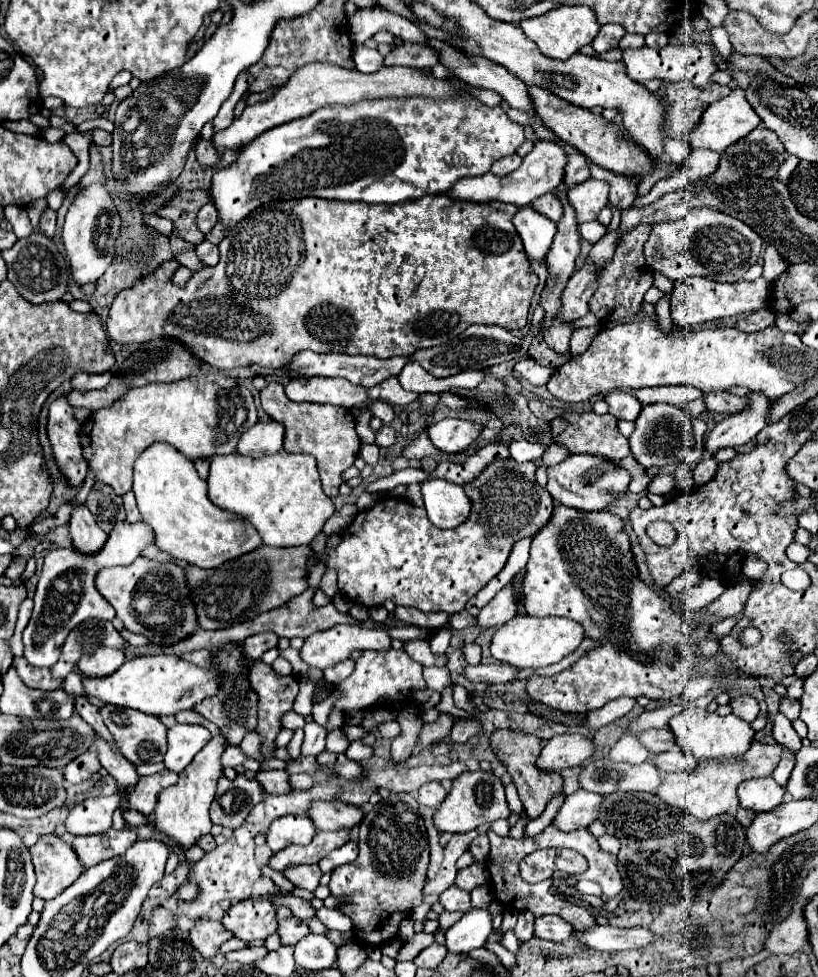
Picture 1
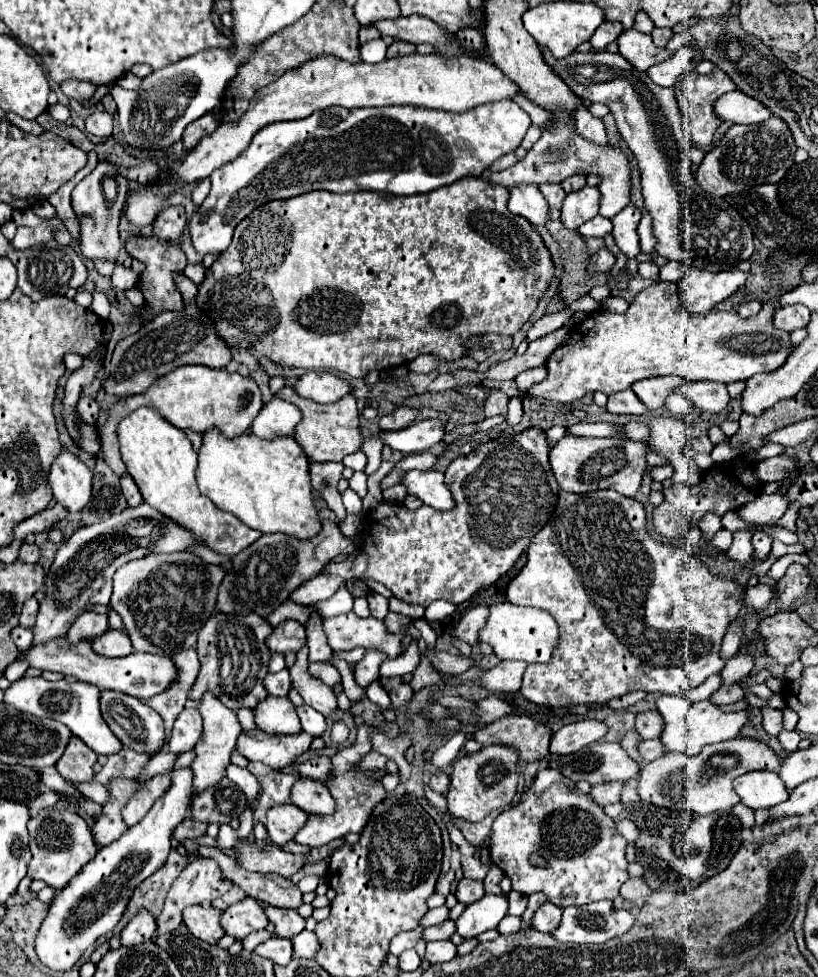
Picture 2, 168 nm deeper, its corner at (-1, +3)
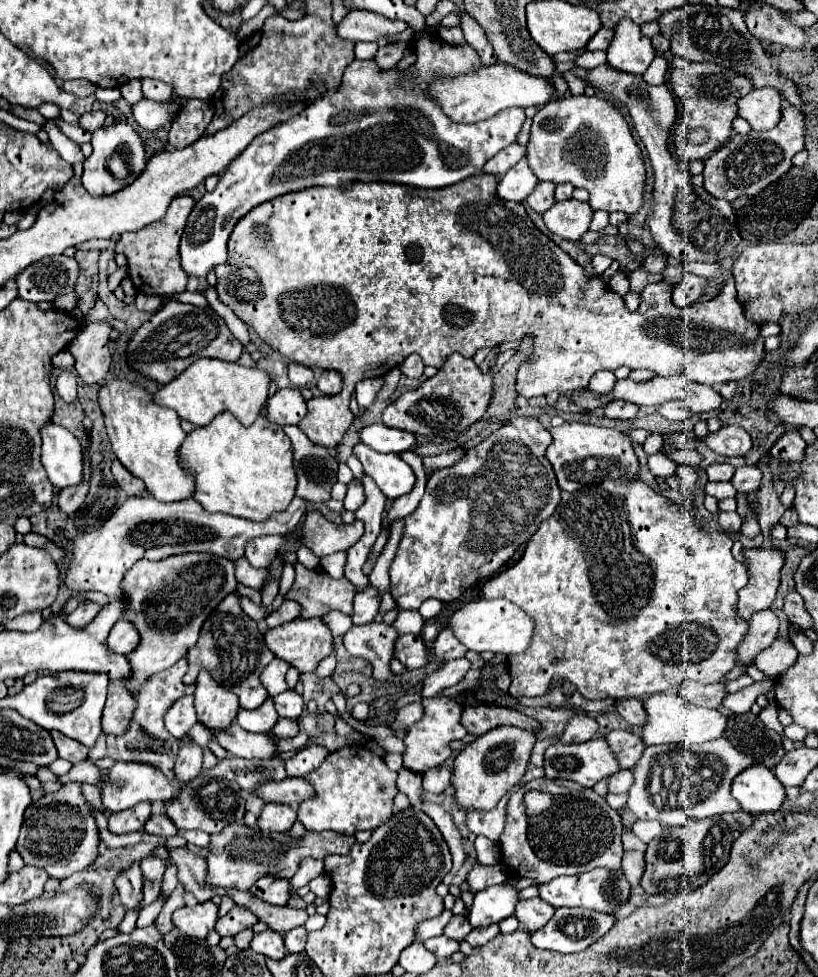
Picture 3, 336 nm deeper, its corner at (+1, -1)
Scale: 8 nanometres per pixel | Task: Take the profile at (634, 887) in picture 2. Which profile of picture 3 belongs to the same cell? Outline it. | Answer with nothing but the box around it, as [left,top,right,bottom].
[622,852,644,888]

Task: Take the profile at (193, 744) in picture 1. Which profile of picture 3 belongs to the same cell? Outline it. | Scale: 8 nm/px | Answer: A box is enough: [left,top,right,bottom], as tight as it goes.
[166,696,196,740]

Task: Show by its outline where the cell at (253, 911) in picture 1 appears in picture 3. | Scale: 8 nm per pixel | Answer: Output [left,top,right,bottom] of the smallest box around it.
[216,906,258,936]

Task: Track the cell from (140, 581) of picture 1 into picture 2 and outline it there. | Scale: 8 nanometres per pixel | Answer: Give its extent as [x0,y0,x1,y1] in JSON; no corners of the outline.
[110,552,226,658]

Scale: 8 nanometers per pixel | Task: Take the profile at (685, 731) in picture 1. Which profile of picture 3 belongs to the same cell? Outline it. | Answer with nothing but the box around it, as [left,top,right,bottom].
[642,694,728,746]

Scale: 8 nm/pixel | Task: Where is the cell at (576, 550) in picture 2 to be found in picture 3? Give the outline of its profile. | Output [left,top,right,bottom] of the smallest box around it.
[482,480,748,700]

